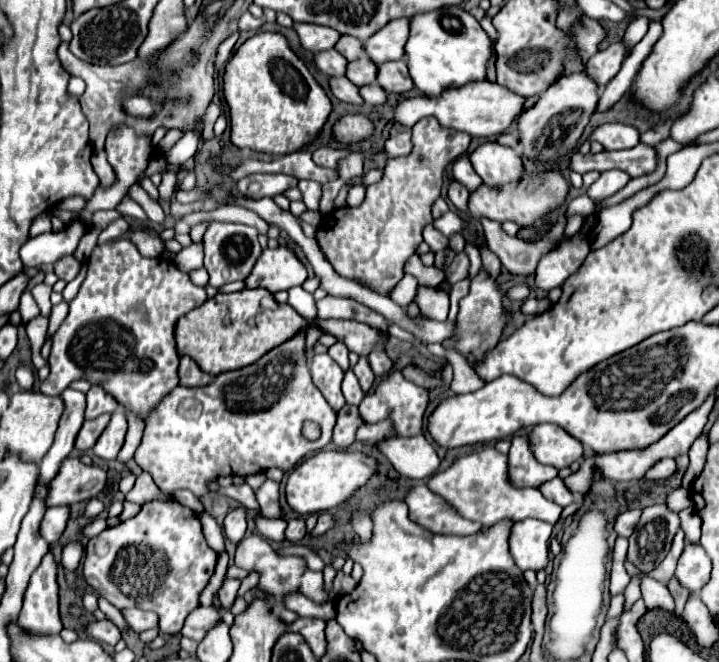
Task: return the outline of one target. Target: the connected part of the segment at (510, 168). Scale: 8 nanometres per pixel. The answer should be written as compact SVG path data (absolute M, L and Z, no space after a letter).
M486 142L470 154L470 162L486 186L506 186L522 180L524 164L520 154L508 146Z

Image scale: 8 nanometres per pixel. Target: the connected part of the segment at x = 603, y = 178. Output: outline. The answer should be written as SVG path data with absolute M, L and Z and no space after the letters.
M606 170L600 174L600 178L588 188L588 196L596 202L600 202L602 198L608 198L612 194L616 194L620 188L624 188L628 184L630 176L624 170Z

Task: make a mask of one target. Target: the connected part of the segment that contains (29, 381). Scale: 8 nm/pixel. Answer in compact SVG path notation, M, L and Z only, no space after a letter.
M26 364L18 366L18 370L16 370L16 380L18 380L18 384L20 384L22 390L32 390L34 384L36 384L34 372L32 372L30 366L26 366Z

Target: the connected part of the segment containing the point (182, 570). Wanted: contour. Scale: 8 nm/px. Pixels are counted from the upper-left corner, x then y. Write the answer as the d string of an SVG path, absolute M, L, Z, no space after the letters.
M148 502L140 508L140 512L120 522L114 528L106 528L98 536L88 542L88 552L84 560L84 578L86 582L104 596L118 610L124 608L142 608L152 610L160 616L160 634L178 634L184 626L186 616L200 604L200 592L206 588L210 576L214 574L218 554L206 544L202 534L202 524L198 514L190 508L170 502Z

